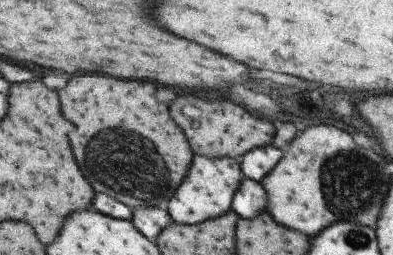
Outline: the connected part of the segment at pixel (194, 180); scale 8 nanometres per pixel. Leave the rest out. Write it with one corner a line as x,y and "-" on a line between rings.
193,155
185,178
179,182
173,198
169,198
163,208
166,209
172,222
177,224
193,225
209,218
217,218
225,214
225,210
230,210
231,196
242,178
236,159

